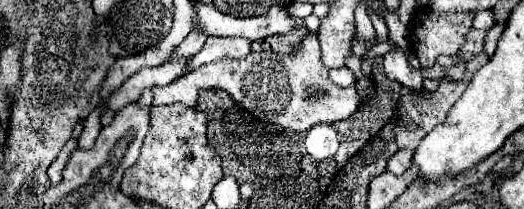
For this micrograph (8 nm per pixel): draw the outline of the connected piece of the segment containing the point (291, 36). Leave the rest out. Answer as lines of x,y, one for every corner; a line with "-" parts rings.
296,21
296,27
286,33
286,35
270,35
270,49
264,51
274,51
274,53
294,53
300,47
300,41
308,35
308,29
304,21

